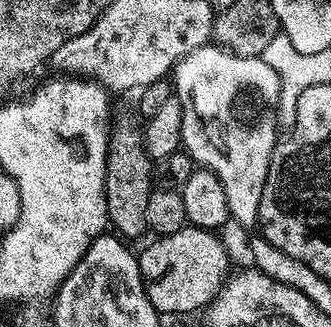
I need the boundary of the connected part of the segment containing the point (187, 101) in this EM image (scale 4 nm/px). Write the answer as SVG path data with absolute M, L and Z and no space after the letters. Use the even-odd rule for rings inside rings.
M209 43L190 51L177 63L174 70L176 90L174 96L181 103L181 141L183 152L197 166L214 174L222 185L228 204L228 216L248 229L260 220L258 207L262 199L262 187L270 167L272 152L276 149L280 129L280 80L263 57L243 57L230 53L215 43Z

